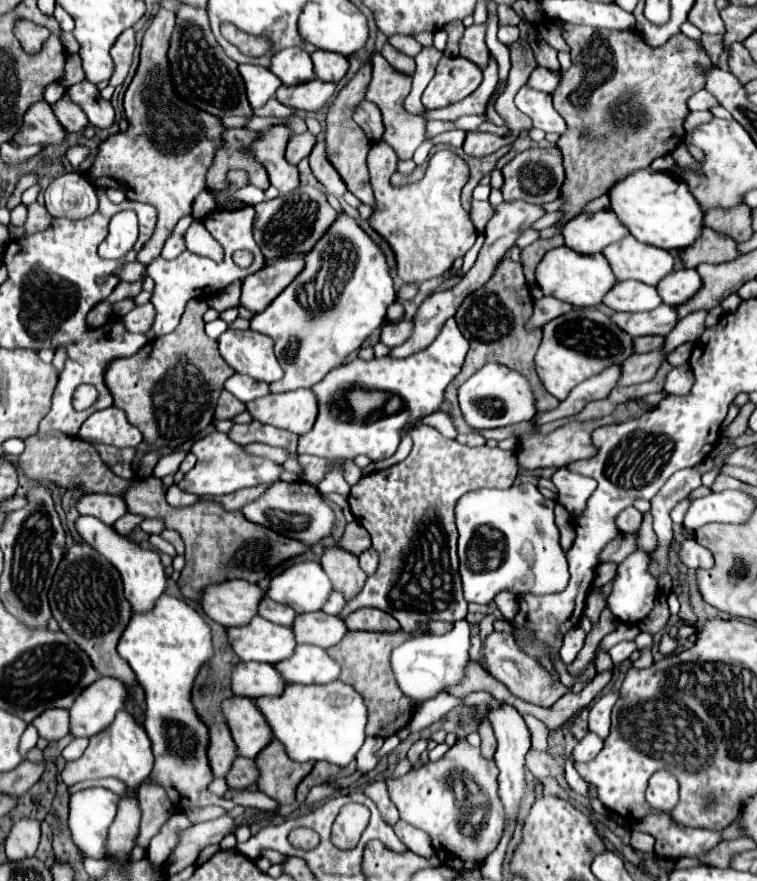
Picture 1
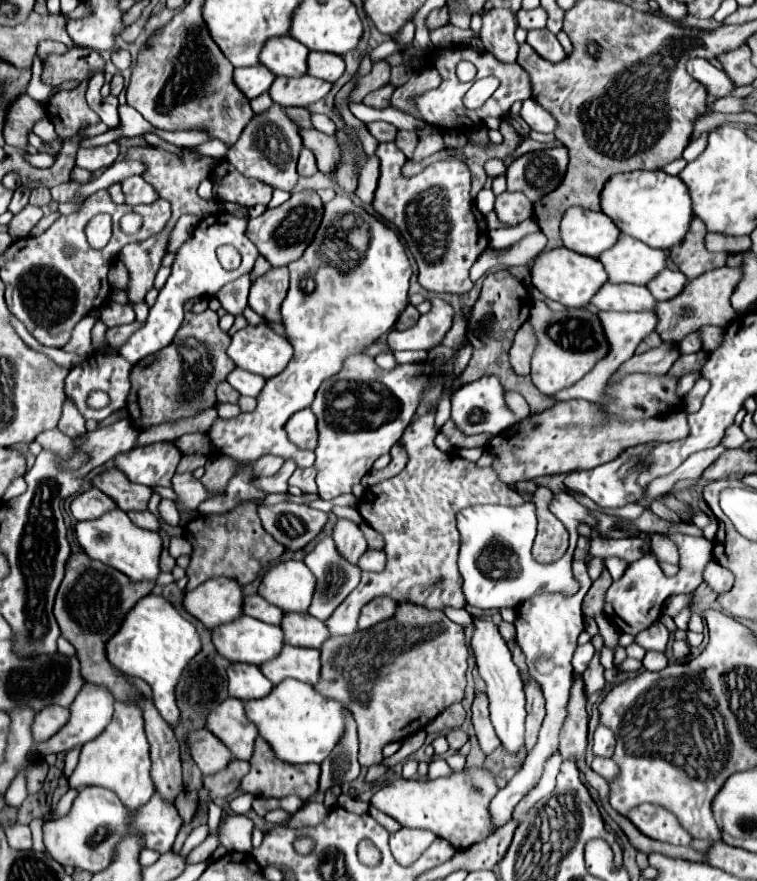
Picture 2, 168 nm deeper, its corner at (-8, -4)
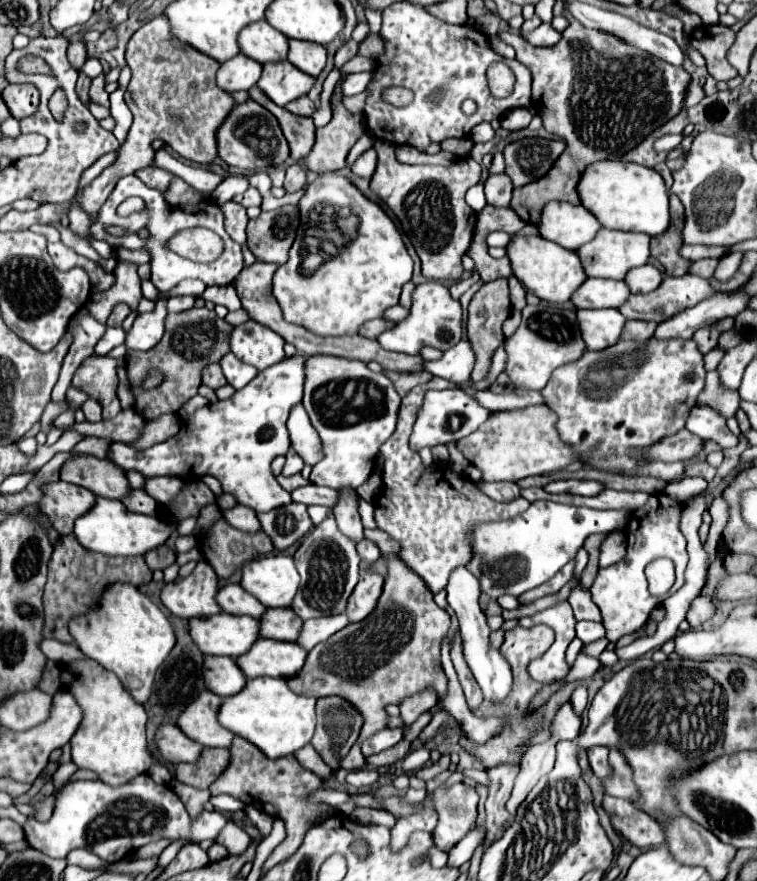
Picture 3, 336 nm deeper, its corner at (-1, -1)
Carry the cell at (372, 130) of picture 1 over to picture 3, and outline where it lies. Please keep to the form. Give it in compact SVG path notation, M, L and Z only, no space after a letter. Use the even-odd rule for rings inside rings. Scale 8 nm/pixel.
M361 92L361 94L357 94L357 96L345 96L345 98L343 98L343 106L345 106L351 114L359 114L359 112L363 110L365 98L367 98L367 92Z

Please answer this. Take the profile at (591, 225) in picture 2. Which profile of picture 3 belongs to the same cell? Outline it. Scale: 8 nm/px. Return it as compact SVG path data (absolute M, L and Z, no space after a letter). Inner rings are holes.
M569 202L545 204L545 210L541 210L541 222L537 224L539 234L545 240L569 250L577 250L579 246L591 242L599 228L599 220L589 210Z

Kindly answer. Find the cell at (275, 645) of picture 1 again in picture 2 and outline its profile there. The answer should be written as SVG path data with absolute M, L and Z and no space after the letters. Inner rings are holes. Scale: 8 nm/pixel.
M242 615L238 621L220 625L212 629L212 641L222 657L226 657L232 663L252 663L262 665L266 661L272 661L272 657L278 657L278 653L284 647L284 631L276 625L268 625L264 621L258 621L254 617Z

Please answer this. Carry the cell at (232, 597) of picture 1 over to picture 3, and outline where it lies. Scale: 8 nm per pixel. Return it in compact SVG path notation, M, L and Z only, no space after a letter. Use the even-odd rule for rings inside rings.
M203 560L197 562L197 568L187 578L165 584L161 590L161 602L173 616L179 618L209 616L221 612L215 600L217 590L217 574Z

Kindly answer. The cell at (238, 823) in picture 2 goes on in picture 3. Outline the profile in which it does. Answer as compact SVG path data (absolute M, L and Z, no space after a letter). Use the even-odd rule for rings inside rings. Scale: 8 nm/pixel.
M141 774L125 786L109 786L101 780L73 780L67 782L55 796L55 810L49 822L37 822L29 818L23 826L29 846L41 850L51 858L65 858L75 848L85 848L107 862L123 860L131 850L139 850L149 842L161 838L179 840L191 838L201 842L205 838L215 840L227 818L217 810L203 810L197 818L191 818L181 798L171 786L157 786L149 774Z

